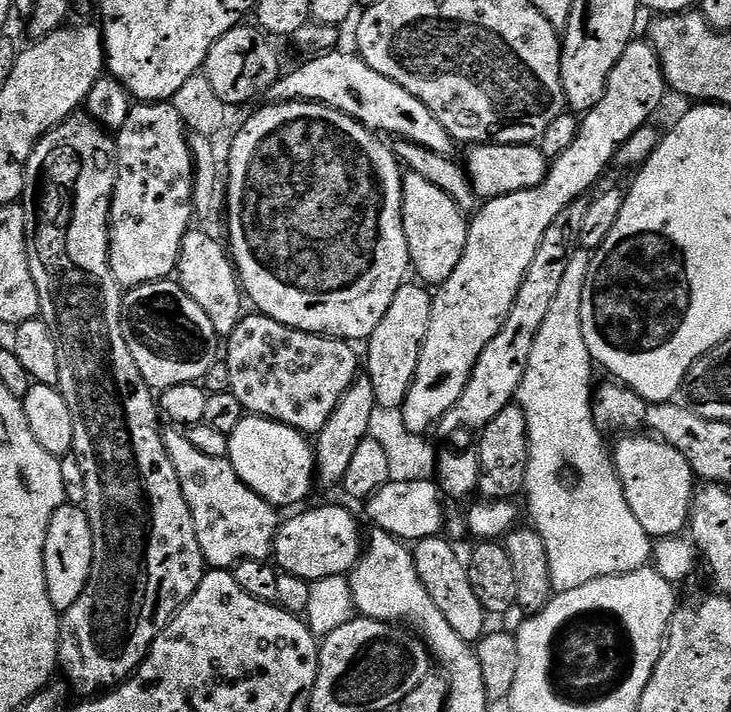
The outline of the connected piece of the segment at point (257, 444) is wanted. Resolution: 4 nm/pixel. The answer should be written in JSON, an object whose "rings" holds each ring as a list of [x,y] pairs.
{"rings":[[[245,415],[242,426],[228,437],[228,455],[238,478],[274,505],[300,504],[312,492],[316,457],[309,437],[265,416]]]}

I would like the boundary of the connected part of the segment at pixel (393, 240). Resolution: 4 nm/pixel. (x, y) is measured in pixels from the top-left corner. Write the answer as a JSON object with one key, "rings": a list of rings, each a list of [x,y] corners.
{"rings":[[[289,100],[287,102],[269,103],[269,108],[260,108],[244,125],[240,128],[240,133],[232,140],[232,153],[228,156],[228,184],[226,183],[226,223],[227,223],[227,243],[230,245],[230,255],[233,264],[236,265],[236,271],[242,285],[242,292],[245,297],[252,299],[252,304],[257,313],[261,316],[269,316],[274,318],[274,322],[282,322],[291,328],[297,328],[303,332],[313,332],[319,336],[334,336],[337,340],[346,340],[349,342],[367,341],[369,336],[374,334],[374,330],[378,330],[378,326],[382,322],[382,318],[386,314],[386,310],[390,310],[390,306],[394,302],[394,298],[398,294],[398,290],[403,286],[410,276],[410,261],[408,258],[408,247],[406,246],[406,230],[404,229],[404,178],[402,175],[402,165],[396,159],[396,155],[392,153],[391,147],[371,128],[362,126],[354,118],[350,118],[346,114],[342,114],[337,108],[328,108],[324,104],[309,102],[307,100]]]}

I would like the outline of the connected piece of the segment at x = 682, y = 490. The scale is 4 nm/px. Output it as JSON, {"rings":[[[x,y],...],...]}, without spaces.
{"rings":[[[632,434],[629,440],[614,448],[616,472],[626,494],[634,518],[642,522],[642,530],[653,538],[679,537],[689,527],[694,497],[698,491],[698,477],[690,462],[678,449],[659,438],[639,440]]]}

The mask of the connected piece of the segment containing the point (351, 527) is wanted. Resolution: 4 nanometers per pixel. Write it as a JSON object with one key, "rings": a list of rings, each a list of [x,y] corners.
{"rings":[[[312,508],[293,520],[288,519],[281,525],[274,549],[274,564],[281,573],[297,576],[309,582],[335,576],[347,577],[362,559],[362,536],[360,524],[344,508]]]}

